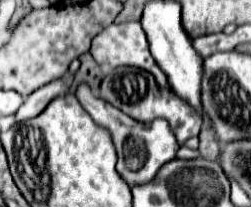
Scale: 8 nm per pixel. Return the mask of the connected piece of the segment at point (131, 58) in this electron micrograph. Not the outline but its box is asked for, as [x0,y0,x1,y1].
[90,22,168,88]

